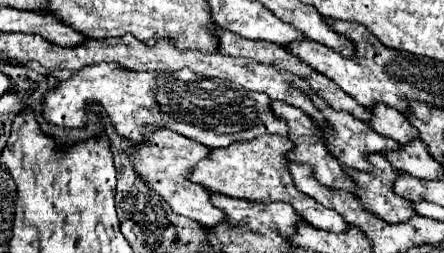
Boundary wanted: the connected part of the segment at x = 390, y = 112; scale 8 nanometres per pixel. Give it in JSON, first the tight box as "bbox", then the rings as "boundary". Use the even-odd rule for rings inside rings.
{"bbox":[368,103,418,145],"boundary":[[[382,103],[382,105],[374,105],[370,113],[372,113],[372,119],[368,121],[368,127],[378,131],[380,135],[398,141],[400,145],[406,145],[412,139],[418,139],[416,129],[404,119],[400,111]]]}

